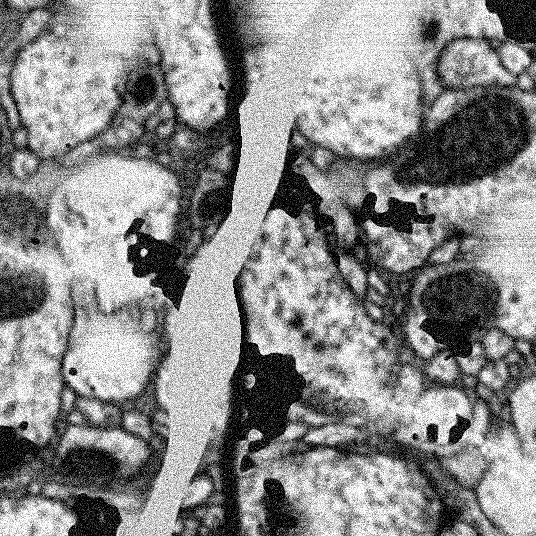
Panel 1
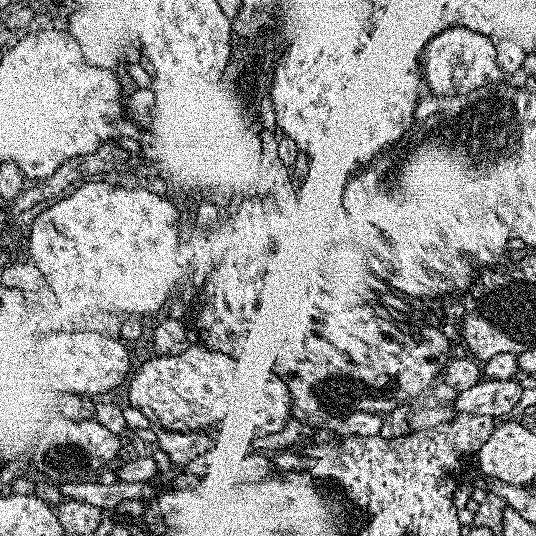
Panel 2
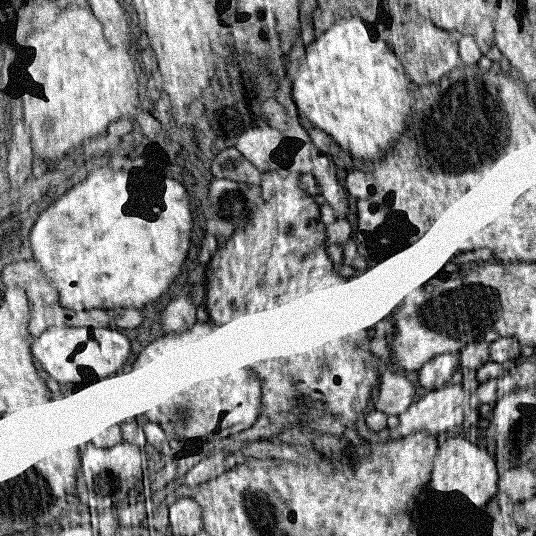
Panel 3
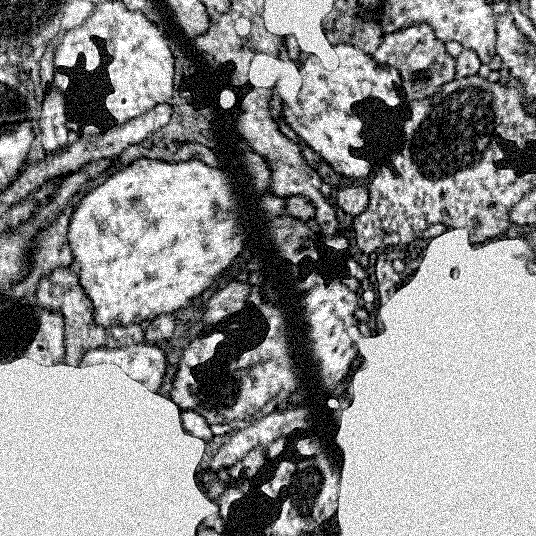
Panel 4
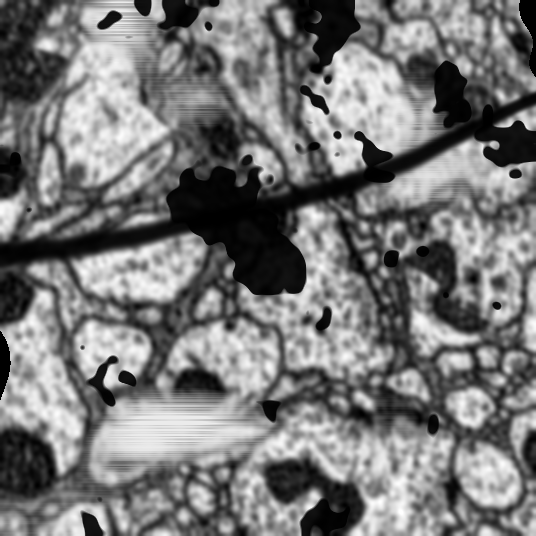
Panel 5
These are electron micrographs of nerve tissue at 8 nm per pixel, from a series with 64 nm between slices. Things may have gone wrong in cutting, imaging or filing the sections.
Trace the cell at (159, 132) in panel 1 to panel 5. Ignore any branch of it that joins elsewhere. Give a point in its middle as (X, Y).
(118, 111)

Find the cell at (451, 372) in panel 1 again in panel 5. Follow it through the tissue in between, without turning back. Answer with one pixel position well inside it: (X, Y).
(450, 364)

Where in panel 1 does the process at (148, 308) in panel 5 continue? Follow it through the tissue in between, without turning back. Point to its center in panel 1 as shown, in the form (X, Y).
(148, 321)

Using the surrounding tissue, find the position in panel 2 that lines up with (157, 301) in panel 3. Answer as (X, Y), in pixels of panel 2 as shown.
(154, 315)

